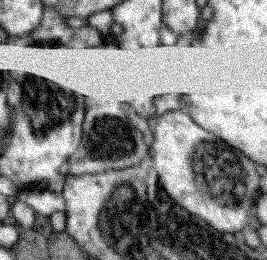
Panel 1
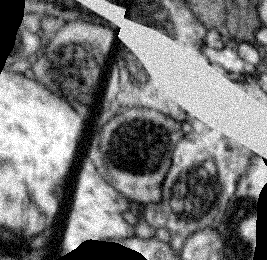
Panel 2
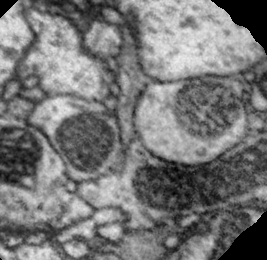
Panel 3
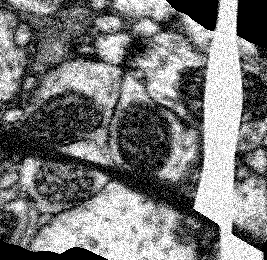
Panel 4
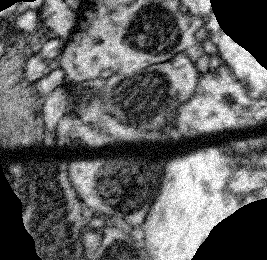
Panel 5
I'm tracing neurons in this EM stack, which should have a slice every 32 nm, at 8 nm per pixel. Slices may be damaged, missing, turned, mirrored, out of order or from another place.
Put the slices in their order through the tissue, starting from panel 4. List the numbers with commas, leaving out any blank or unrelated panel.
4, 1, 2, 3, 5

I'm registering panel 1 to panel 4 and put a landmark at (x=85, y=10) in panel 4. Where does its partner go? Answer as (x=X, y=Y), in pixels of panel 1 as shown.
(x=22, y=241)

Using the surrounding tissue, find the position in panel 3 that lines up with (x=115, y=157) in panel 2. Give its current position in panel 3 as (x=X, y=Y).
(x=88, y=119)

